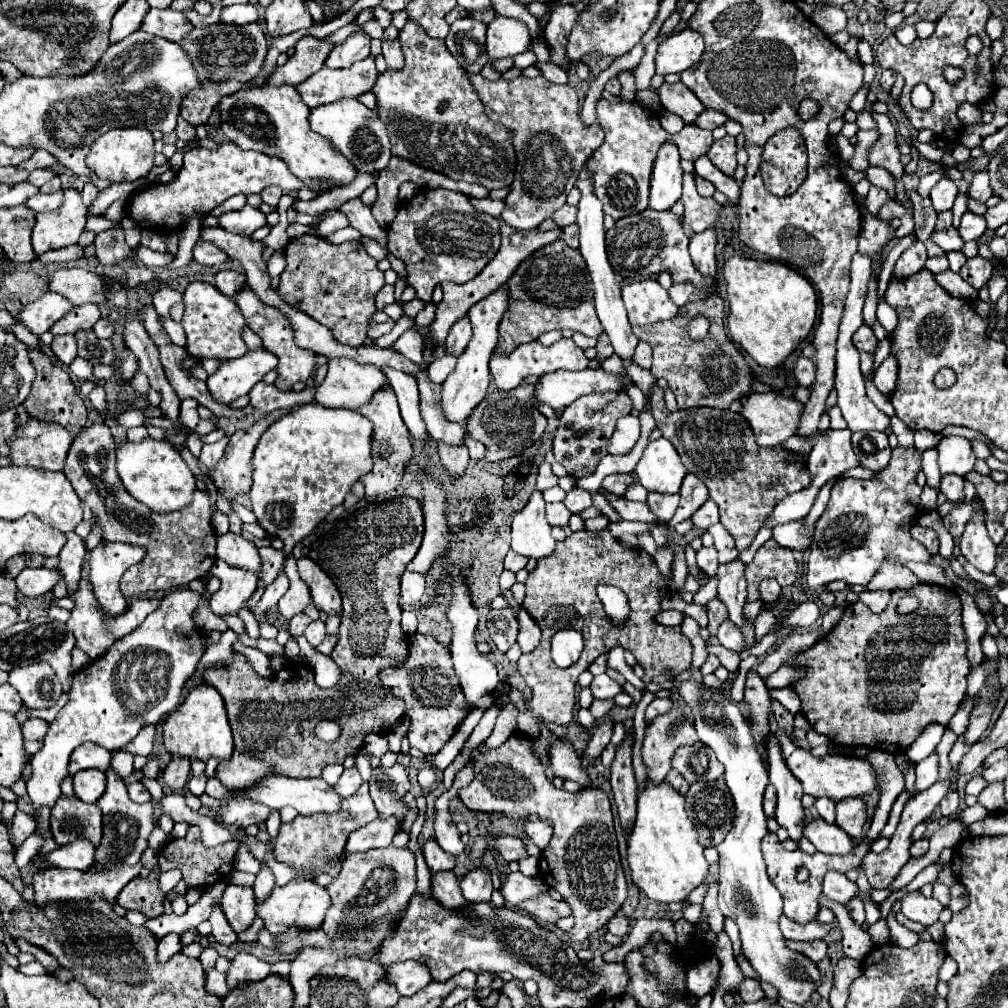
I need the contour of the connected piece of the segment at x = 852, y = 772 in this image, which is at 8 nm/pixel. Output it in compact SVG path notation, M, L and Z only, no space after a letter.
M778 729L778 741L780 741L780 747L782 747L782 755L786 759L786 765L790 767L790 771L796 775L796 779L802 783L804 787L804 793L812 795L812 797L828 797L832 801L844 801L844 799L850 799L850 797L862 797L862 795L868 795L872 793L874 789L878 789L878 773L874 773L874 767L870 765L870 761L866 759L858 759L858 757L848 757L848 755L824 755L824 757L812 757L810 751L804 751L804 749L798 749L792 741L790 741L790 735L782 729Z

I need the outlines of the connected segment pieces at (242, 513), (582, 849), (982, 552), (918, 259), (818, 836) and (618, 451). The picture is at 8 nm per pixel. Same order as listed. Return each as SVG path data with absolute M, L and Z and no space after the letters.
M230 501L230 507L232 507L232 511L242 519L242 523L256 523L256 517L254 517L254 513L252 513L250 509L238 505L236 501Z
M516 731L504 745L498 749L486 749L480 751L476 749L472 753L472 759L476 761L476 775L474 781L460 789L460 799L464 805L472 811L500 811L508 815L508 819L514 819L516 815L528 815L528 813L538 813L540 817L548 819L554 827L554 835L546 851L540 855L540 877L546 881L548 887L556 889L564 901L572 907L572 917L574 917L574 927L568 933L572 941L586 941L598 929L614 917L614 913L620 909L620 905L626 899L626 879L624 871L620 865L620 855L618 855L618 843L614 835L614 819L610 811L610 801L608 795L602 789L590 787L590 789L580 789L578 793L568 793L566 789L556 789L544 773L544 767L538 757L532 755L530 751L530 739L522 735L522 731Z
M974 517L970 525L966 525L962 537L960 537L960 553L972 563L976 569L984 573L992 573L996 565L996 545L986 533L984 517Z
M916 241L912 247L908 247L900 259L896 261L896 267L894 267L894 277L902 279L902 277L908 277L912 273L918 273L924 265L926 265L926 247L922 241Z
M812 819L810 823L806 823L804 837L808 837L820 853L828 855L846 855L854 849L850 835L836 823L826 823L824 819Z
M622 417L616 425L616 431L608 443L610 455L624 455L628 453L640 437L640 421L636 417Z

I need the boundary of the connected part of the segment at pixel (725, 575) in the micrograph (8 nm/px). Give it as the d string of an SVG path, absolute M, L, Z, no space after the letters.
M732 561L718 567L718 599L726 605L730 621L740 627L746 637L746 649L754 645L754 629L744 621L742 609L746 603L746 565L742 561Z

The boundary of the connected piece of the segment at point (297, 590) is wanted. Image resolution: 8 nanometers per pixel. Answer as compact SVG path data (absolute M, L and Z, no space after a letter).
M293 554L288 556L284 570L290 579L290 589L278 601L278 617L282 621L290 621L290 617L302 613L304 607L310 603L310 591L308 591L306 583L298 577L298 569L296 569L296 560Z

